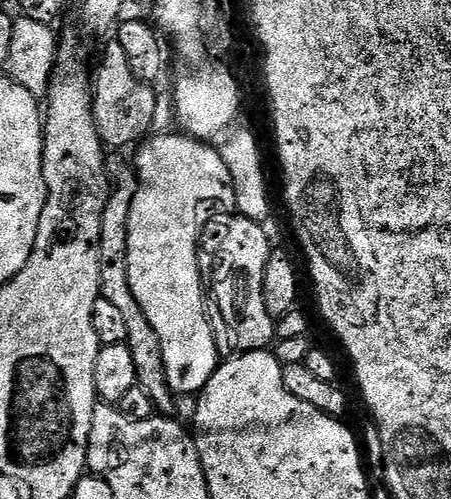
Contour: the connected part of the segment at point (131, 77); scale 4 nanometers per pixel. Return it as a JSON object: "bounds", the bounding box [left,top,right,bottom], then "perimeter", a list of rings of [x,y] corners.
{"bounds":[92,40,157,152],"perimeter":[[[109,40],[109,43],[106,44],[105,51],[101,54],[101,63],[95,66],[95,77],[92,79],[92,84],[93,115],[101,141],[105,143],[106,147],[117,152],[124,151],[126,149],[124,146],[136,147],[154,129],[152,126],[153,121],[157,118],[157,94],[153,91],[156,89],[150,83],[140,82],[135,76],[135,72],[131,72],[131,63],[116,40]]]}

